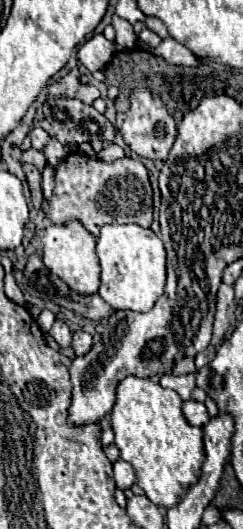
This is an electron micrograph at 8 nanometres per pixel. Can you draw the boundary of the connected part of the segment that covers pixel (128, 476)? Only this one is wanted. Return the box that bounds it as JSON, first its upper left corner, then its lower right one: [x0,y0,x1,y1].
[113,460,135,490]

